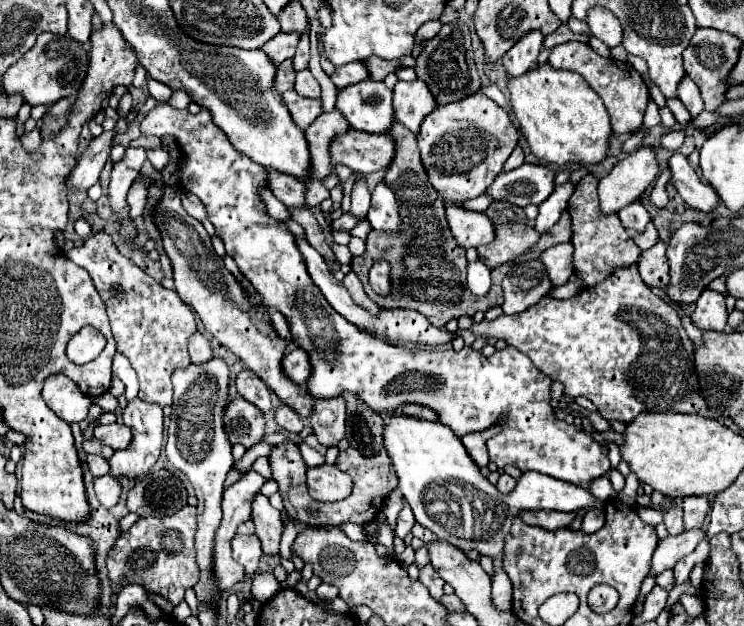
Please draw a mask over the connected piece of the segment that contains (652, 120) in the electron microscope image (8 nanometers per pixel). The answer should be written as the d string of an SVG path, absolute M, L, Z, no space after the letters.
M650 97L650 101L649 101L649 103L648 103L648 105L647 105L647 108L646 108L646 111L645 111L645 115L644 115L644 119L643 119L642 125L640 126L640 128L638 128L638 129L632 131L631 134L637 132L639 129L645 129L645 130L648 130L648 129L652 128L653 126L657 125L657 124L660 123L660 122L661 122L661 118L660 118L660 114L659 114L659 107L657 106L657 104L656 104L656 103L651 99L651 97Z

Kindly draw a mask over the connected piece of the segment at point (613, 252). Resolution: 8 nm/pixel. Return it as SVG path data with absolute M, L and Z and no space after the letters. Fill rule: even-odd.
M590 173L582 177L582 181L576 185L576 191L572 193L568 201L568 213L572 217L572 245L574 245L574 271L582 279L586 287L594 287L600 283L600 279L606 279L612 275L616 267L628 267L638 261L640 249L634 245L634 241L628 237L626 229L622 227L618 215L606 215L600 209L598 203L598 175Z

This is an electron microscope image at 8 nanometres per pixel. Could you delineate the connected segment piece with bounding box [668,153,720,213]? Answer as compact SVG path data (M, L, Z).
M676 153L670 157L668 165L672 169L672 185L676 187L688 207L704 213L712 213L718 207L720 199L716 191L698 179L696 171L690 167L688 158Z

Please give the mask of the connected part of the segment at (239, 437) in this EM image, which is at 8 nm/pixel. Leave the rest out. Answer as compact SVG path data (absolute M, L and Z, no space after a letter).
M242 397L230 401L224 415L224 427L230 443L242 443L244 447L256 445L264 435L264 413Z

